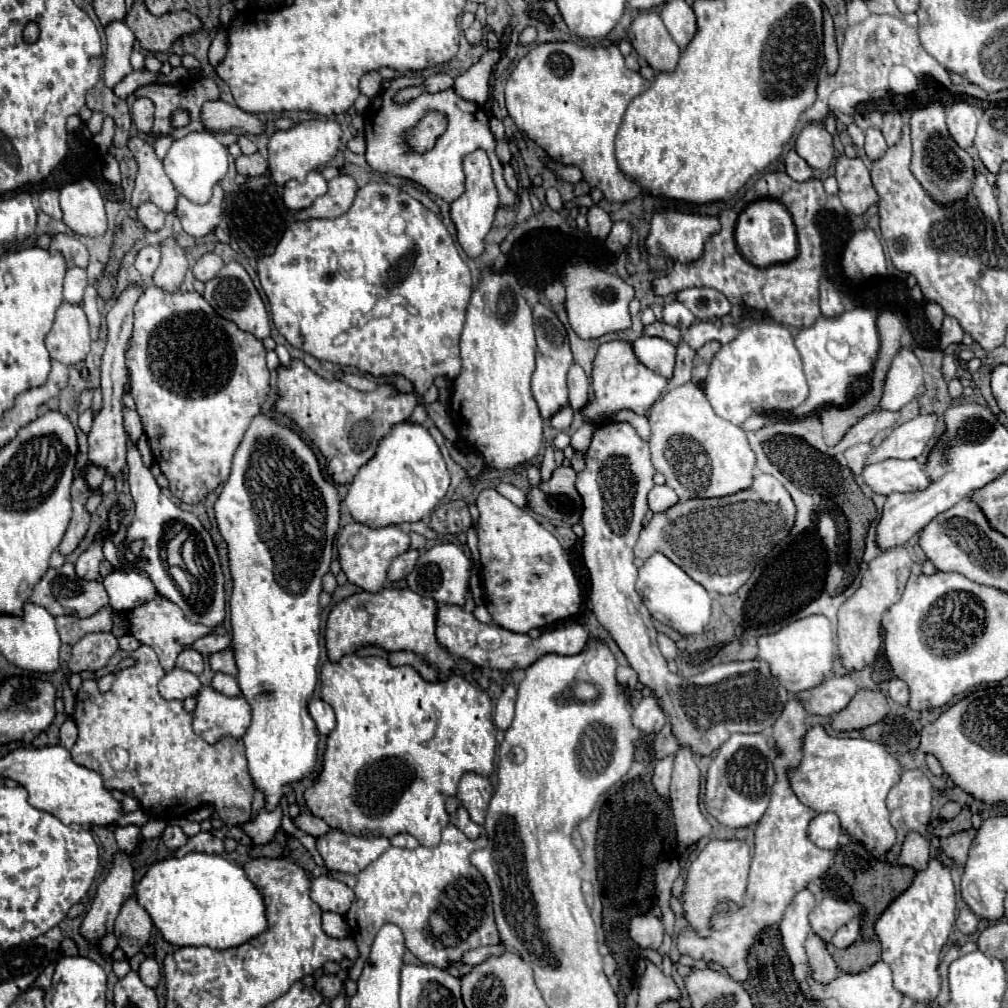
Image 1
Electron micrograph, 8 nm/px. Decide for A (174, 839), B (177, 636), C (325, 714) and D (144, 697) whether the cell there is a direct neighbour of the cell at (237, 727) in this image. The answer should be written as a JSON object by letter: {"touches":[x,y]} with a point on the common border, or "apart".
{"A":"apart","B":"apart","C":"apart","D":{"touches":[206,740]}}

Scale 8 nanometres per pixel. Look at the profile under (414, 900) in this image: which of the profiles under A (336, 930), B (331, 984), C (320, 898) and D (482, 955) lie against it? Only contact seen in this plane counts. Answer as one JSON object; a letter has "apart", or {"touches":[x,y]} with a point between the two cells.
{"A":{"touches":[347,925]},"B":"apart","C":{"touches":[348,886]},"D":{"touches":[477,948]}}

